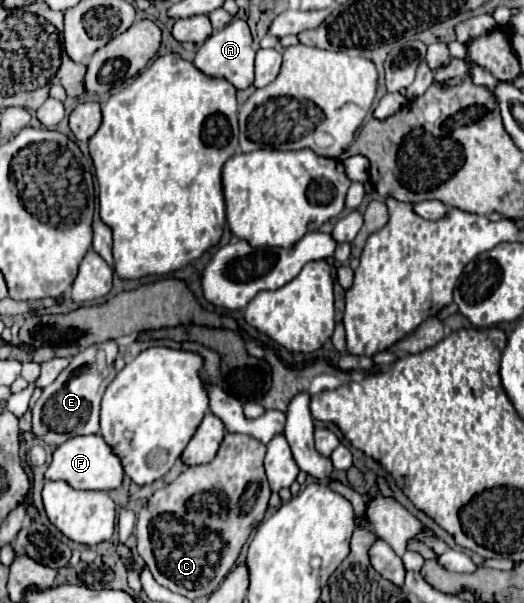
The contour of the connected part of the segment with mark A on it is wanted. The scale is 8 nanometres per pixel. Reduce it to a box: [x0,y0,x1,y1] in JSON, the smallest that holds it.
[193,18,255,90]

